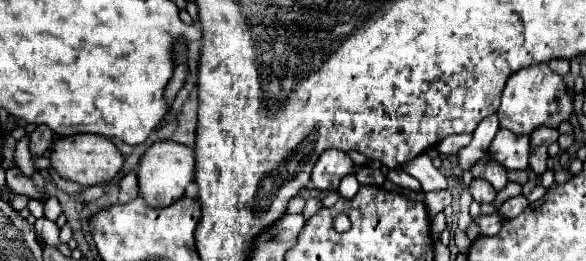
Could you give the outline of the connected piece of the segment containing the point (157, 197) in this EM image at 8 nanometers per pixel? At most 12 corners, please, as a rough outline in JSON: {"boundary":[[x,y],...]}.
{"boundary":[[155,142],[139,162],[139,194],[151,206],[183,198],[195,152]]}

